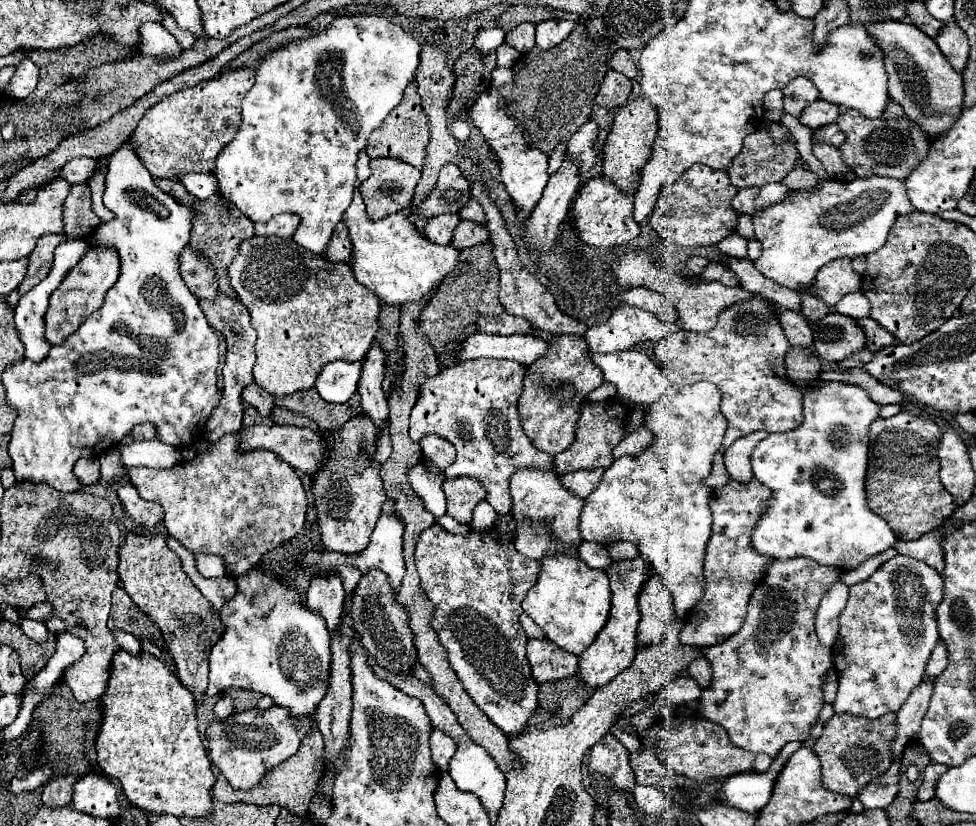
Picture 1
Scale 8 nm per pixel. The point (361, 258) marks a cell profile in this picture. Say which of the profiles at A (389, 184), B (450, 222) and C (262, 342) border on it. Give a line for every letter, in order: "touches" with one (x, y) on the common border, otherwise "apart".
A: touches (368, 214)
B: touches (434, 242)
C: touches (362, 283)

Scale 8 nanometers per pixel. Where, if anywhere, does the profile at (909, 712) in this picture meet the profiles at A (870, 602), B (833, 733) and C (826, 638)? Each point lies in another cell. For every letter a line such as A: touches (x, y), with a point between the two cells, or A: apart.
A: touches (910, 694)
B: touches (895, 735)
C: apart

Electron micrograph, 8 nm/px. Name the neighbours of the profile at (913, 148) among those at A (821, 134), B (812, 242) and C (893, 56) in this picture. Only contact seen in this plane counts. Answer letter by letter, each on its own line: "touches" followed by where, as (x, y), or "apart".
A: touches (842, 131)
B: touches (880, 176)
C: touches (908, 117)

